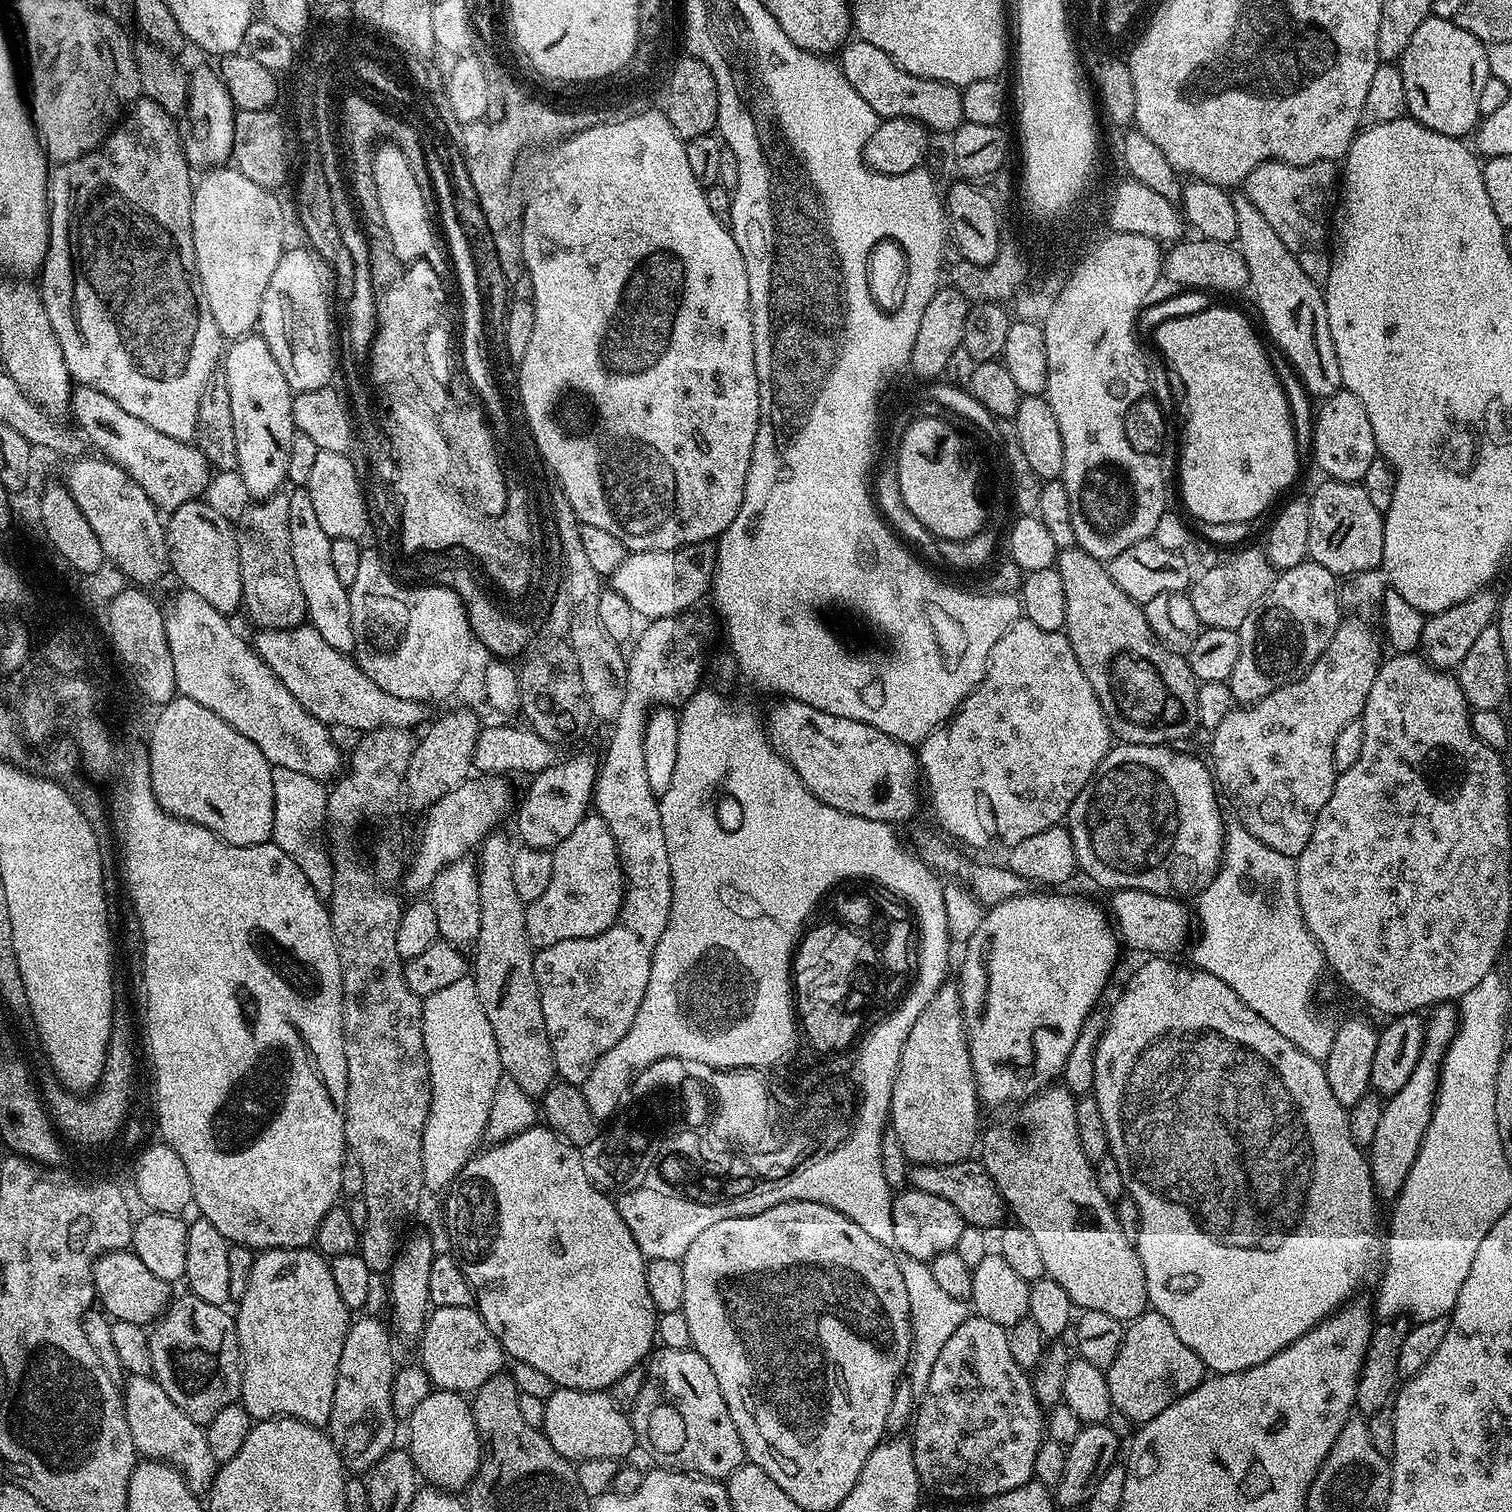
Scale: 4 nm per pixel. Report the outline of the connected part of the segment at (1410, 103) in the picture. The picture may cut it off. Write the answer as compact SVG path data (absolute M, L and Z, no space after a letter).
M1429 15L1414 30L1410 46L1406 46L1398 61L1406 90L1407 115L1438 134L1467 137L1481 119L1478 94L1482 94L1482 86L1489 78L1487 52L1484 41L1462 30L1462 26Z

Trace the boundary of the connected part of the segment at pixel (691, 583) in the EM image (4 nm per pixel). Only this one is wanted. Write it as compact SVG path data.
M686 544L673 552L629 551L624 561L613 570L610 577L611 591L622 594L630 602L630 610L637 617L645 616L651 622L662 616L679 616L685 610L696 606L703 596L709 595L712 575L716 573L716 544Z

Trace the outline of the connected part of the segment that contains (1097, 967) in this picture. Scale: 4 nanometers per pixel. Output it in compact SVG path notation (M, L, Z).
M1029 890L1019 896L1011 896L991 905L981 915L980 925L974 930L972 937L963 945L964 961L960 964L960 980L958 979L960 1010L968 1041L968 1058L972 1064L972 1075L975 1077L976 1095L980 1104L984 1106L987 1104L1008 1106L1013 1102L1027 1100L1029 1096L1035 1096L1041 1088L1049 1087L1055 1081L1052 1079L1055 1076L1057 1079L1063 1073L1070 1046L1076 1041L1085 1020L1089 1019L1088 1010L1095 1004L1096 998L1104 988L1104 983L1108 980L1108 975L1112 972L1112 967L1116 964L1118 936L1109 917L1105 913L1104 917L1092 904L1083 904L1072 896L1055 896L1052 892L1055 891Z

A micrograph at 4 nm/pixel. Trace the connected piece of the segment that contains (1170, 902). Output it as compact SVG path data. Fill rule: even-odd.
M1118 888L1111 893L1112 912L1115 931L1119 939L1124 940L1132 948L1137 948L1144 954L1176 954L1184 943L1187 945L1188 927L1193 927L1194 920L1190 915L1190 908L1179 904L1179 899L1170 896L1159 896L1146 890L1133 888ZM1189 916L1189 917L1188 917ZM1116 919L1116 920L1115 920ZM1188 940L1188 941L1187 941Z

